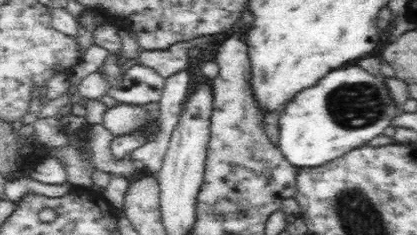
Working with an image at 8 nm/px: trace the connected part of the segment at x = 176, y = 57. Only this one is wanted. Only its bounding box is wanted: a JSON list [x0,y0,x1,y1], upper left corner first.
[119,35,214,77]

